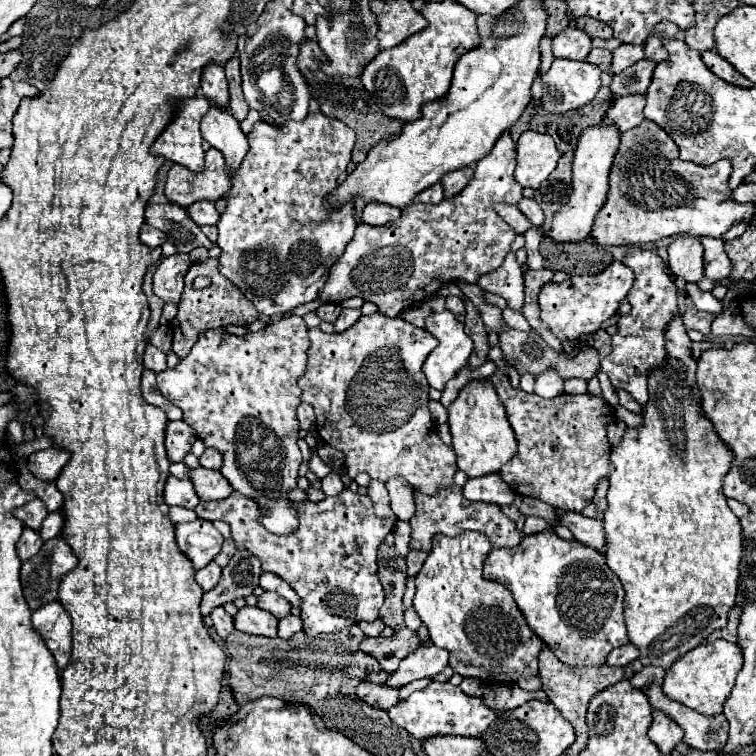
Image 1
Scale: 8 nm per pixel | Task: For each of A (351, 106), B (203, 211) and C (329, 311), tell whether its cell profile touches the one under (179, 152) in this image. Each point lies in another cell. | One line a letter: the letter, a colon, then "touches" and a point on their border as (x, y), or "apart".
A: apart
B: apart
C: apart

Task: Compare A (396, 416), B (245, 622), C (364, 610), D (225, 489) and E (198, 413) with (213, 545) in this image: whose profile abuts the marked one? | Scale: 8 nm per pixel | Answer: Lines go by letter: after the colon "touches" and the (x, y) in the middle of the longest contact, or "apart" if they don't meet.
A: apart
B: apart
C: touches (205, 520)
D: apart
E: apart

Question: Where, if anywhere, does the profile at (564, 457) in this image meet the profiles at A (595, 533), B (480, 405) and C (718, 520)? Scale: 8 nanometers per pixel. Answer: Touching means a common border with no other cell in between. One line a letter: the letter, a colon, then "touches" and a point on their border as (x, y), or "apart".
A: touches (570, 511)
B: touches (508, 421)
C: touches (610, 463)

